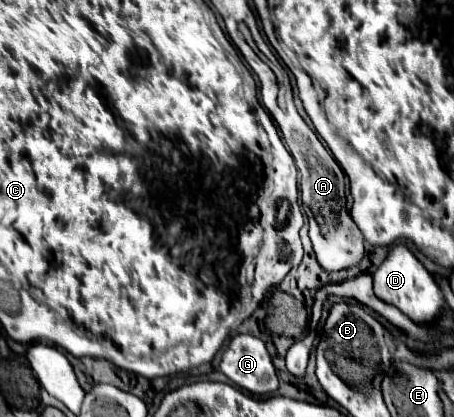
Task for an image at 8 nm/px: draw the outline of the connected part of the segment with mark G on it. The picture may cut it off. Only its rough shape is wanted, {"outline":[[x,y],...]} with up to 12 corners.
{"outline":[[236,334],[220,370],[250,394],[272,394],[278,376],[266,344]]}

